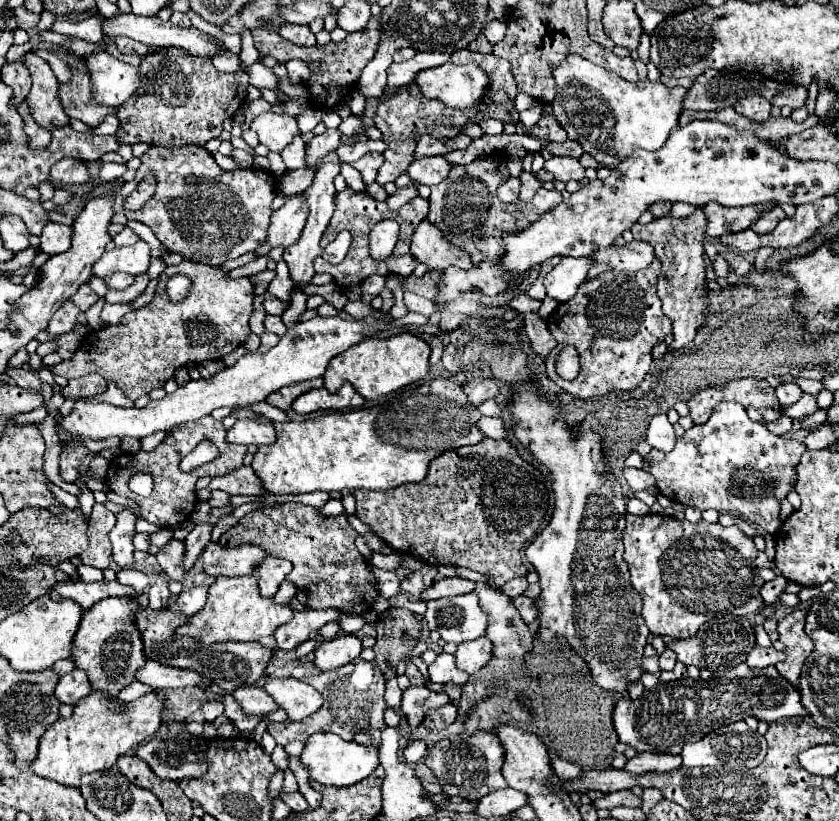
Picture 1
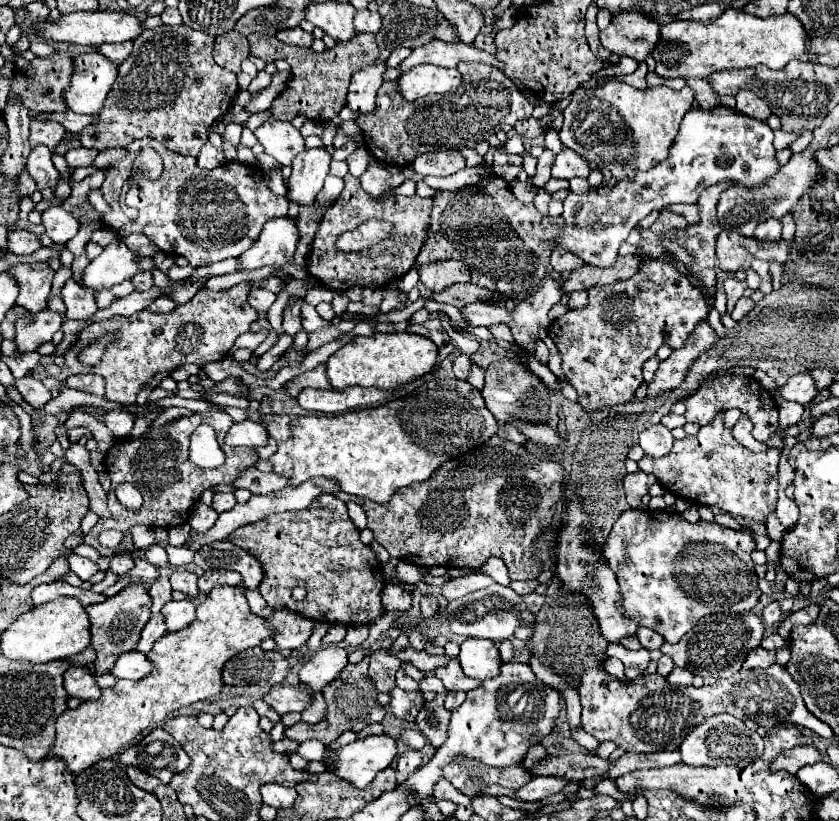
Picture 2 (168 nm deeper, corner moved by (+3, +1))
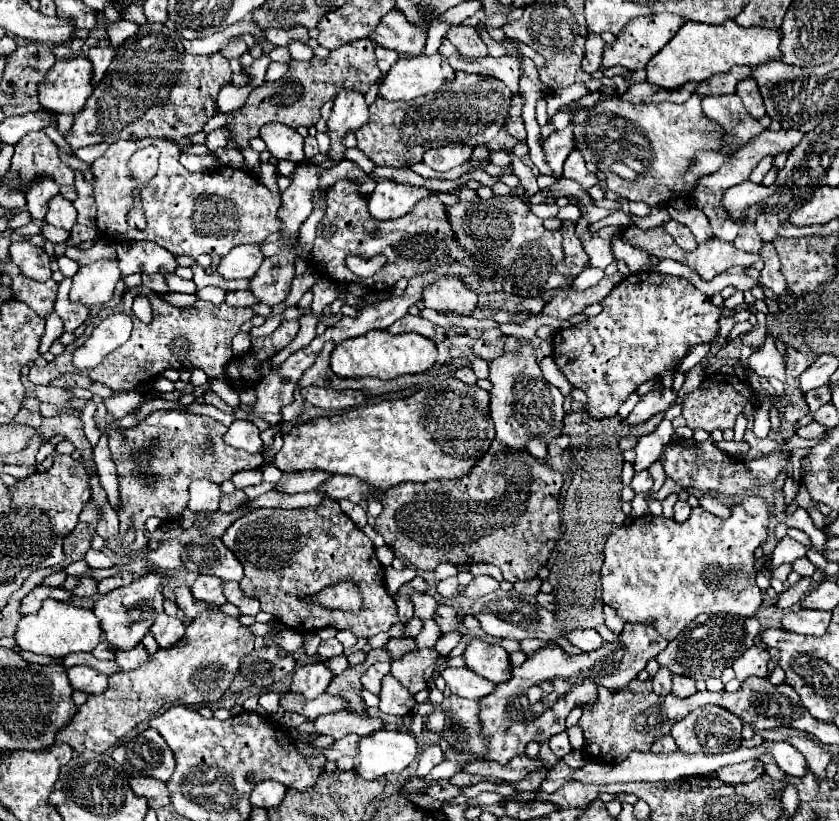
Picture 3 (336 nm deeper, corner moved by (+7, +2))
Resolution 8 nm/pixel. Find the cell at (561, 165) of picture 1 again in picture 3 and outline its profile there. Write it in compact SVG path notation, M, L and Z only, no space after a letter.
M573 150L569 154L569 158L565 160L565 166L563 166L563 178L571 178L571 180L577 180L581 182L585 188L591 188L593 184L597 184L597 176L593 172L587 170L585 166L585 160L581 156L579 150Z

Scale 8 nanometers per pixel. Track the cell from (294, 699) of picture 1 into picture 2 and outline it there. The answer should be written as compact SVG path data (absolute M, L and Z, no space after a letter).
M307 689L307 693L311 693L311 705L307 705L307 709L303 709L301 721L305 721L305 723L321 721L325 717L325 707L327 707L325 699L323 699L323 695L317 695L311 689Z

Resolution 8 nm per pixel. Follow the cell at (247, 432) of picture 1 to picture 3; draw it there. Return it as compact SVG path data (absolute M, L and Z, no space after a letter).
M235 420L229 426L223 440L227 446L237 448L237 450L245 450L249 454L263 452L263 440L259 438L259 428L251 422L245 422L245 420Z

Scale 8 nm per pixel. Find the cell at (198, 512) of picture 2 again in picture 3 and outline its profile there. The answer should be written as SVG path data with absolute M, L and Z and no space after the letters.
M195 480L189 488L191 498L189 498L189 508L193 512L215 512L219 510L221 502L221 486L209 480Z

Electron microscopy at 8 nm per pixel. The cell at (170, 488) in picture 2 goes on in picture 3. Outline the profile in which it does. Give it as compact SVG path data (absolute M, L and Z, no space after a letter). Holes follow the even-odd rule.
M157 410L143 418L137 428L125 430L117 428L115 418L107 412L105 422L111 458L117 464L123 506L119 512L121 532L119 536L105 540L105 545L119 556L127 556L147 546L145 520L149 516L157 516L163 522L181 518L181 512L187 508L189 484L193 480L205 478L219 484L229 480L239 470L257 468L263 464L261 454L249 454L243 450L229 448L223 442L223 434L227 432L227 428L209 416L195 416L177 410ZM129 528L135 528L135 542L127 548L122 548L121 540L125 536L125 530Z

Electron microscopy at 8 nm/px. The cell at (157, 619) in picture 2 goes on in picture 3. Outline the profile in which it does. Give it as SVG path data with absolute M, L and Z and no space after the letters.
M139 644L137 648L131 648L131 650L121 650L121 652L117 652L117 658L115 658L115 662L119 664L119 668L123 672L139 668L139 664L143 664L145 660L147 660L147 652L145 652L143 644Z

